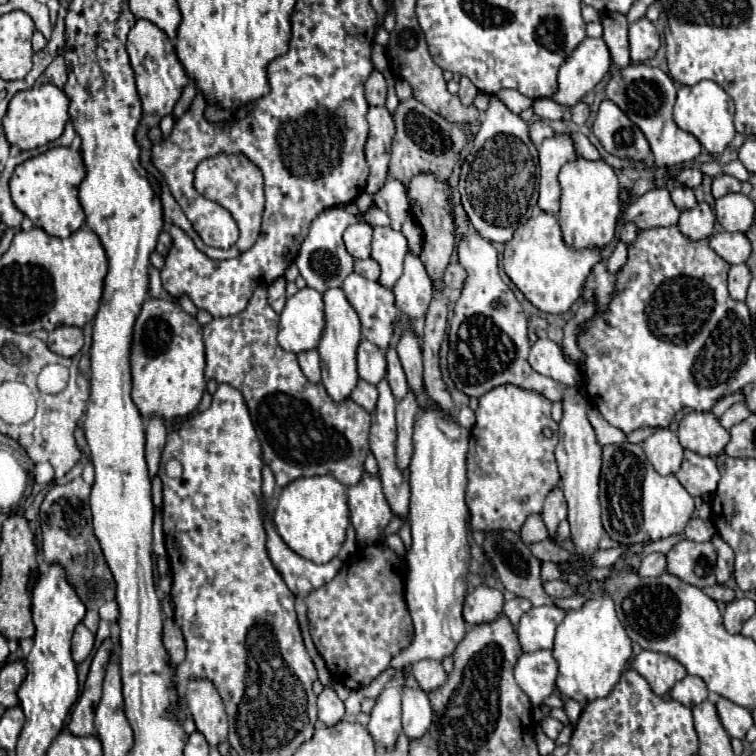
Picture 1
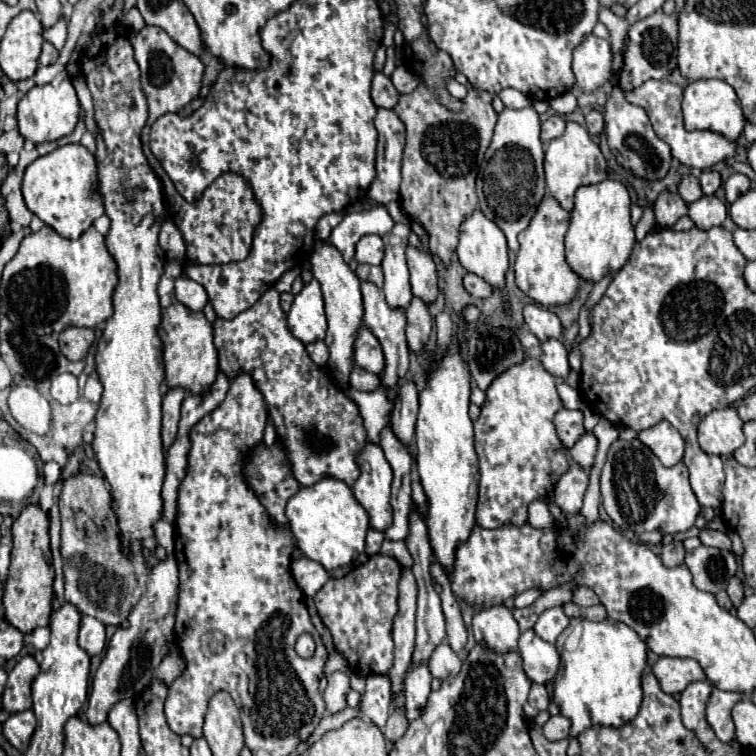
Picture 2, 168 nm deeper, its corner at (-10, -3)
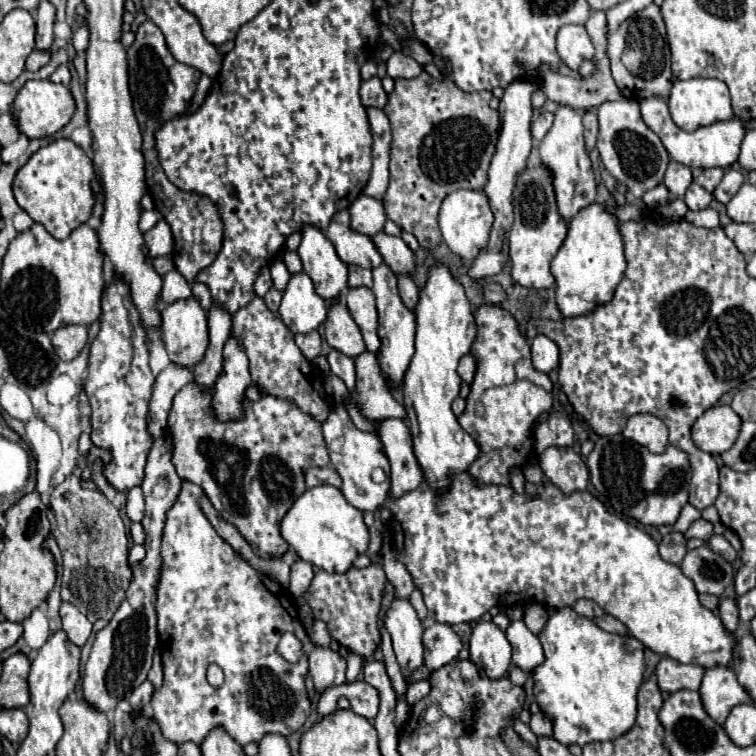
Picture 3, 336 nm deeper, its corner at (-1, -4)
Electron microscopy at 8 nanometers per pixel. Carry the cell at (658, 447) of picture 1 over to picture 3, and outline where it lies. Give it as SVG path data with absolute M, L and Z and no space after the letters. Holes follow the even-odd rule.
M651 414L631 416L621 434L625 438L645 446L653 454L663 454L669 448L667 426L657 416L651 416Z

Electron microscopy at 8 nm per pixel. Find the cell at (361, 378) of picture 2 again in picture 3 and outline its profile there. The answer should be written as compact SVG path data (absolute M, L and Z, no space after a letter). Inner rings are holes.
M331 350L327 360L329 360L329 366L331 366L331 372L335 376L339 376L347 384L349 390L353 390L355 388L355 362L349 356L345 356L337 350Z

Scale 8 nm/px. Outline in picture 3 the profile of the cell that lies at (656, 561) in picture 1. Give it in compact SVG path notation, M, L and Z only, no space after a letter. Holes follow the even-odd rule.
M671 532L667 536L661 538L661 544L659 544L659 554L665 562L671 562L671 564L681 564L683 556L687 554L687 548L685 548L687 540L681 532Z

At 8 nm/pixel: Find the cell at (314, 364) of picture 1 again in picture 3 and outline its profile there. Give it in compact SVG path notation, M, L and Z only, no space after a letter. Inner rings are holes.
M309 332L305 336L295 336L295 342L297 342L297 346L301 348L301 352L307 360L315 360L321 354L321 336L319 336L319 332Z

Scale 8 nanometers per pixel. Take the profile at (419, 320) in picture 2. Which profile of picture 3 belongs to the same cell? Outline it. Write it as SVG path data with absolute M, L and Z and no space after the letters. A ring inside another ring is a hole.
M397 276L397 278L399 278L399 294L401 294L403 304L409 310L415 310L417 300L419 300L419 290L417 290L413 278L411 276Z

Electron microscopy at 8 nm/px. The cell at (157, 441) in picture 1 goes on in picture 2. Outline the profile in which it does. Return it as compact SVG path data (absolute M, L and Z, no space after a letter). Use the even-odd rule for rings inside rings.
M172 387L162 397L162 441L164 441L164 449L168 449L172 445L172 441L176 439L178 421L180 421L180 407L182 407L184 395L186 395L186 389Z

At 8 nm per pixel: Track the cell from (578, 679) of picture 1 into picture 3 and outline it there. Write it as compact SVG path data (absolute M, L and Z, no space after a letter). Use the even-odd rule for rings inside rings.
M573 608L553 612L539 640L547 660L533 670L533 694L541 712L553 722L553 736L565 746L585 746L587 742L613 740L625 734L637 714L637 690L645 672L643 644L633 636L617 636L601 630ZM591 644L601 644L595 656Z

